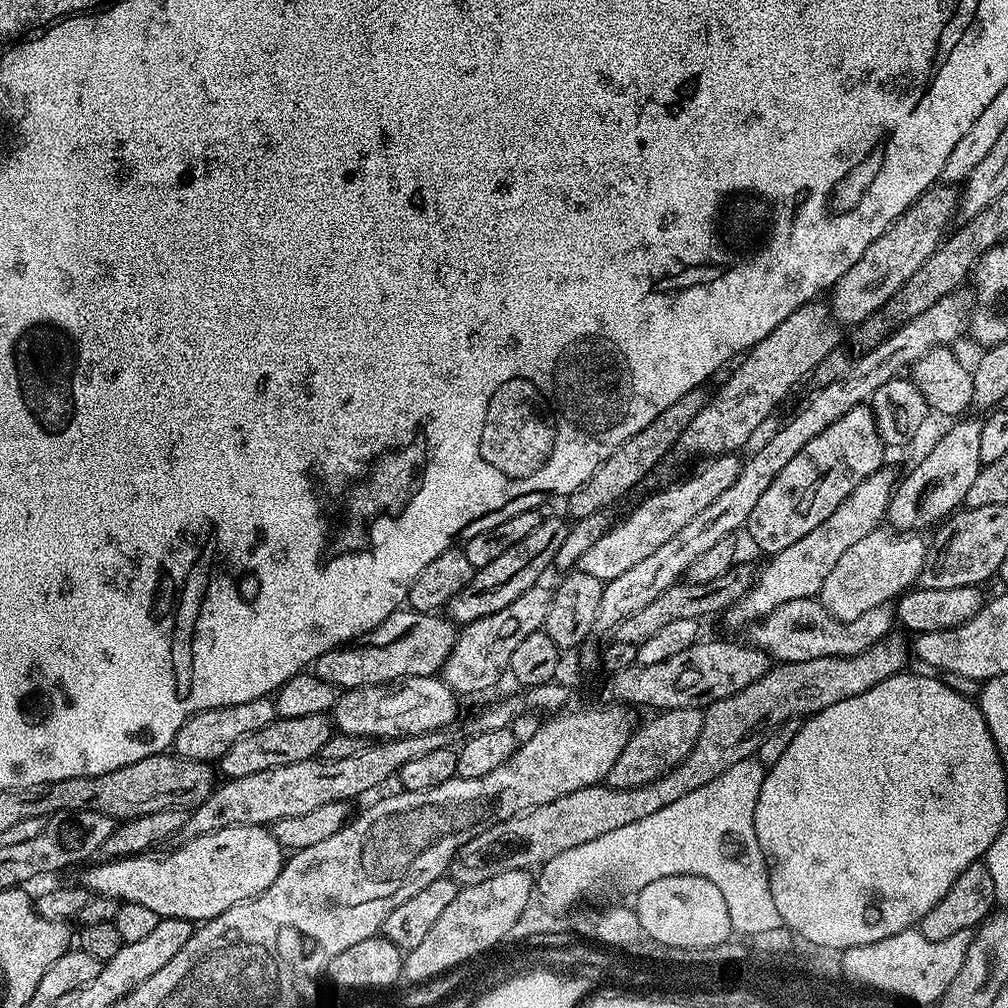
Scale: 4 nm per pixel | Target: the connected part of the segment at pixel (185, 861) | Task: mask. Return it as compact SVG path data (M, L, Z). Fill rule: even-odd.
M239 824L226 830L218 830L210 834L202 834L193 840L185 840L173 852L165 856L145 854L143 856L126 856L123 858L108 858L97 868L83 869L83 887L89 893L105 896L125 904L137 904L154 910L161 918L173 916L193 922L212 920L218 914L230 910L230 906L238 906L238 902L254 898L262 894L262 890L270 887L284 868L286 859L285 849L274 839L267 827L259 824Z

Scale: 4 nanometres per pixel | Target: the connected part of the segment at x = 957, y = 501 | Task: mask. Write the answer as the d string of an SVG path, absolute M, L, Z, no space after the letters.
M960 418L949 423L952 425L933 442L932 449L909 470L908 477L905 480L903 477L897 483L892 501L888 504L886 517L887 523L893 529L913 534L924 530L920 528L931 529L964 504L966 490L970 490L982 467L978 445L984 425L983 419L980 418L964 419L968 418Z

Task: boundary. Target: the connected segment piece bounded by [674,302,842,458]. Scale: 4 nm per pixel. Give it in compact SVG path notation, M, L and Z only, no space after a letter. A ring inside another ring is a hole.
M820 303L803 304L801 308L794 310L794 314L790 314L790 318L783 320L771 334L762 338L762 342L748 349L743 359L735 365L737 368L729 374L728 381L717 390L716 397L713 400L711 397L704 408L698 410L694 422L690 422L686 430L682 430L674 447L677 453L680 451L684 456L704 456L703 458L739 453L741 451L739 448L767 422L768 415L791 394L792 387L799 380L807 381L813 370L822 362L822 358L826 358L826 354L841 347L841 325L832 315L831 307L827 303Z

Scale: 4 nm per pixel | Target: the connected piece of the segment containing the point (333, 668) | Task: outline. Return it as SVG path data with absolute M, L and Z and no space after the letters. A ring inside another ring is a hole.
M401 610L390 614L386 622L382 622L372 632L367 633L368 644L356 642L319 656L314 665L314 674L330 682L338 690L368 688L372 684L390 684L405 680L407 676L434 676L443 669L444 663L450 658L450 650L456 642L457 631L457 625L449 620L447 615Z

